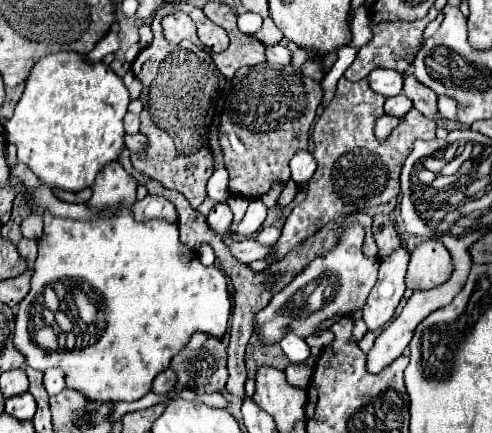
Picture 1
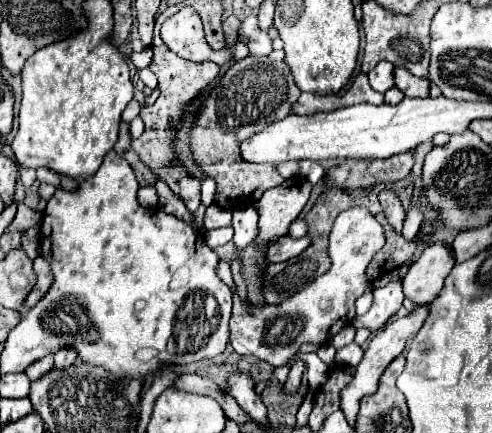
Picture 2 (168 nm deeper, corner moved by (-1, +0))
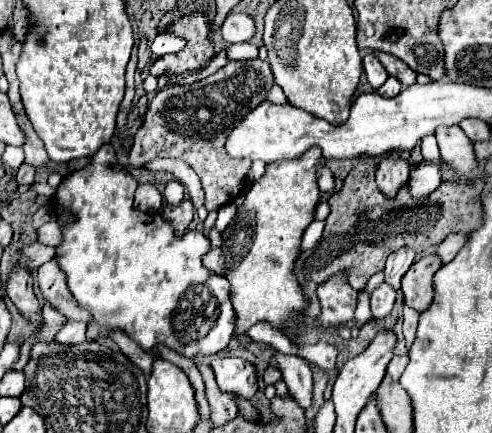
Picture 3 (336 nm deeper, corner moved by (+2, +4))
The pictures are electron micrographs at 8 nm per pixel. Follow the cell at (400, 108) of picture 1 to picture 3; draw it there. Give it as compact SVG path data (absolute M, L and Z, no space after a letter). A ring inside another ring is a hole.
M387 78L387 82L377 90L381 96L385 96L385 98L393 98L393 96L397 96L399 92L401 92L401 82L397 80L397 78Z

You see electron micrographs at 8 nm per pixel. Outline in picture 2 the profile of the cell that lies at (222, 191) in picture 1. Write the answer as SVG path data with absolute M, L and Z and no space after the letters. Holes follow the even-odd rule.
M210 178L202 180L202 204L204 206L210 206L214 202L214 192L216 192L214 182Z

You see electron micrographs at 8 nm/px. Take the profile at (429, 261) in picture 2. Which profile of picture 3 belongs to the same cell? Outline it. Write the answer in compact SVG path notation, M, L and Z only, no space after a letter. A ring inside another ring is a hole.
M429 254L411 264L401 280L401 290L405 294L405 304L423 312L433 300L433 276L441 268L441 258Z

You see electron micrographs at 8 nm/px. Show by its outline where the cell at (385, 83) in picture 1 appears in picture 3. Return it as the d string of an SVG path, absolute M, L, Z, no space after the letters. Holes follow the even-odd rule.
M365 54L363 56L363 72L365 72L365 76L367 76L373 90L381 88L383 82L389 78L389 74L385 72L383 64L377 60L375 54Z

